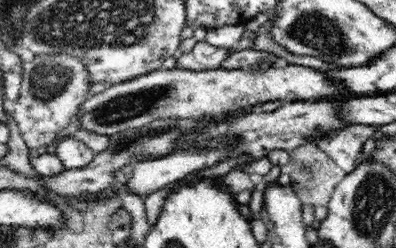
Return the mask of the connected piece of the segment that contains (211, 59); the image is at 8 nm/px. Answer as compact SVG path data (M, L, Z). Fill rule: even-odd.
M204 41L197 42L191 52L181 53L177 61L177 68L195 71L219 69L231 54L232 51L226 48L211 46Z

